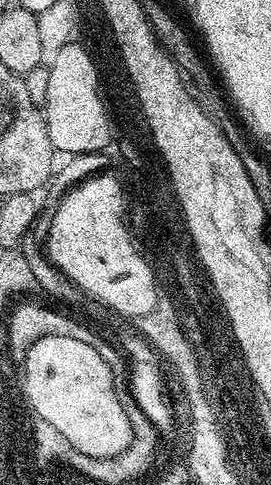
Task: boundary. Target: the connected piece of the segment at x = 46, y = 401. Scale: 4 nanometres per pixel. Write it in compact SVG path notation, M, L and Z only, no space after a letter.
M46 334L31 345L24 363L33 375L33 381L27 384L28 391L34 392L27 400L28 407L38 420L51 422L74 453L93 459L111 459L127 450L132 442L132 423L116 398L109 364L95 349L74 346L68 336Z

